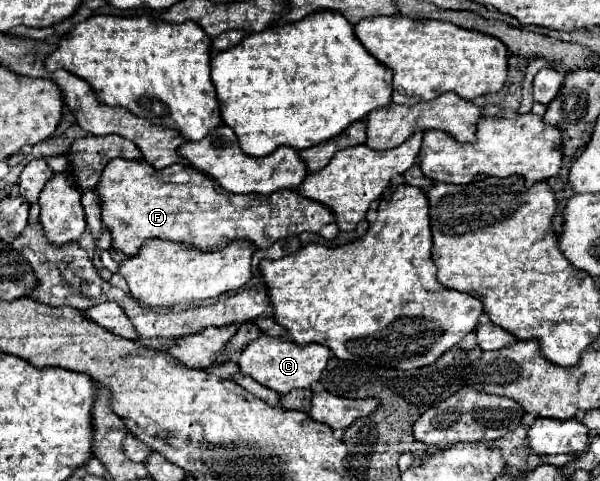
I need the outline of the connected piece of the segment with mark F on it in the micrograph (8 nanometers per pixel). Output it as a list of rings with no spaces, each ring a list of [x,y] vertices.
[[[126,158],[108,162],[96,186],[102,210],[100,218],[112,234],[112,248],[126,256],[136,256],[144,240],[150,238],[184,242],[202,252],[216,252],[238,238],[246,238],[264,250],[280,238],[302,232],[314,232],[326,240],[338,234],[334,214],[324,204],[312,202],[294,190],[278,190],[268,196],[226,194],[222,190],[214,178],[208,178],[192,166],[174,164],[164,170],[154,170],[144,160]]]

